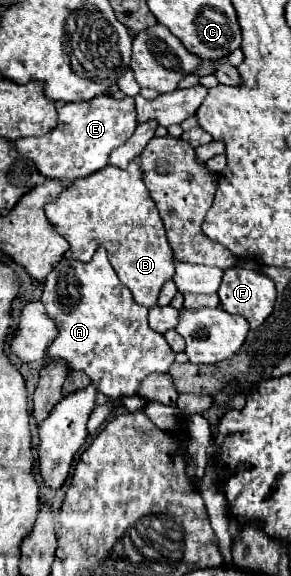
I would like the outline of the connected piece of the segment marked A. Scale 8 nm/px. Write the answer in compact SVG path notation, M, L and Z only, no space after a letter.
M98 248L90 262L76 262L70 254L64 254L64 258L46 276L40 300L46 306L46 312L50 312L50 316L54 316L58 324L58 336L48 348L48 358L64 358L70 370L86 372L98 386L98 390L110 400L116 400L122 394L136 394L140 382L148 374L168 372L174 364L176 352L170 348L162 334L154 332L148 326L148 308L134 302L130 290L118 280L104 248Z

